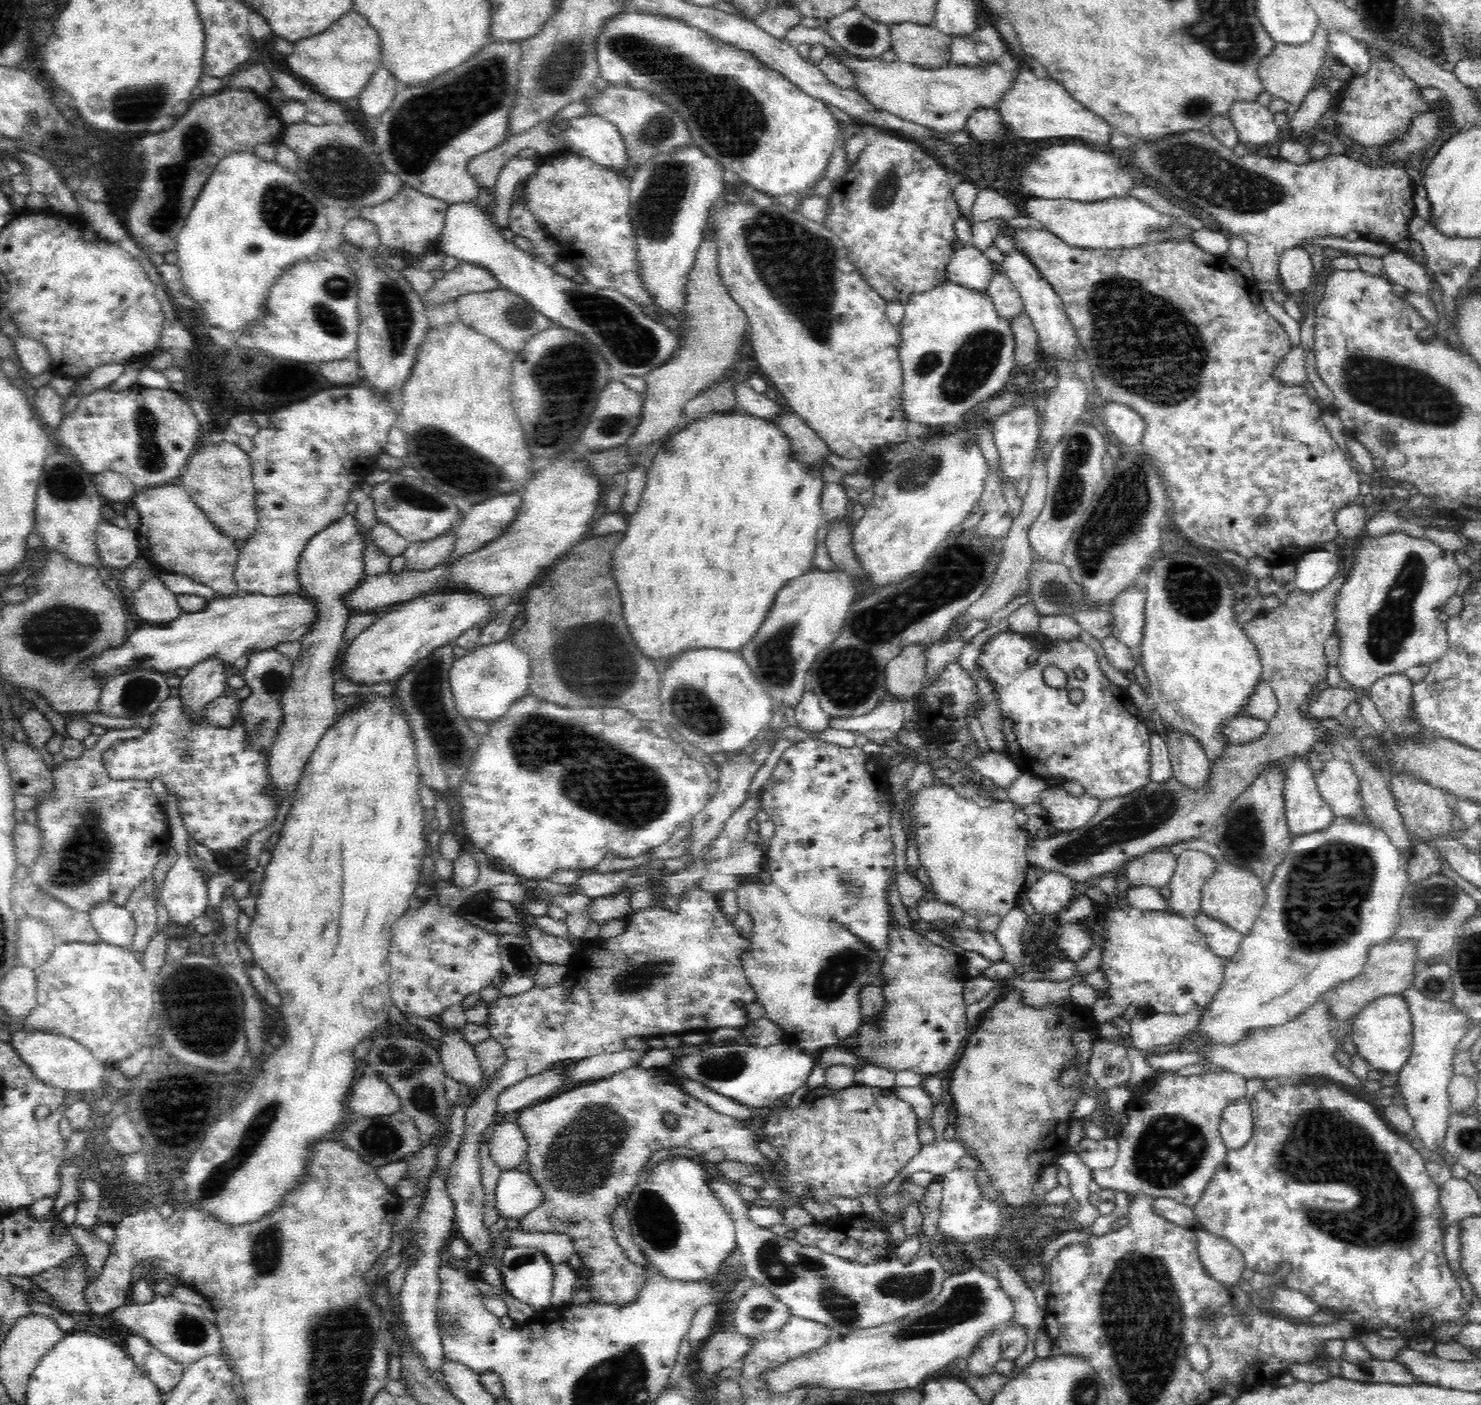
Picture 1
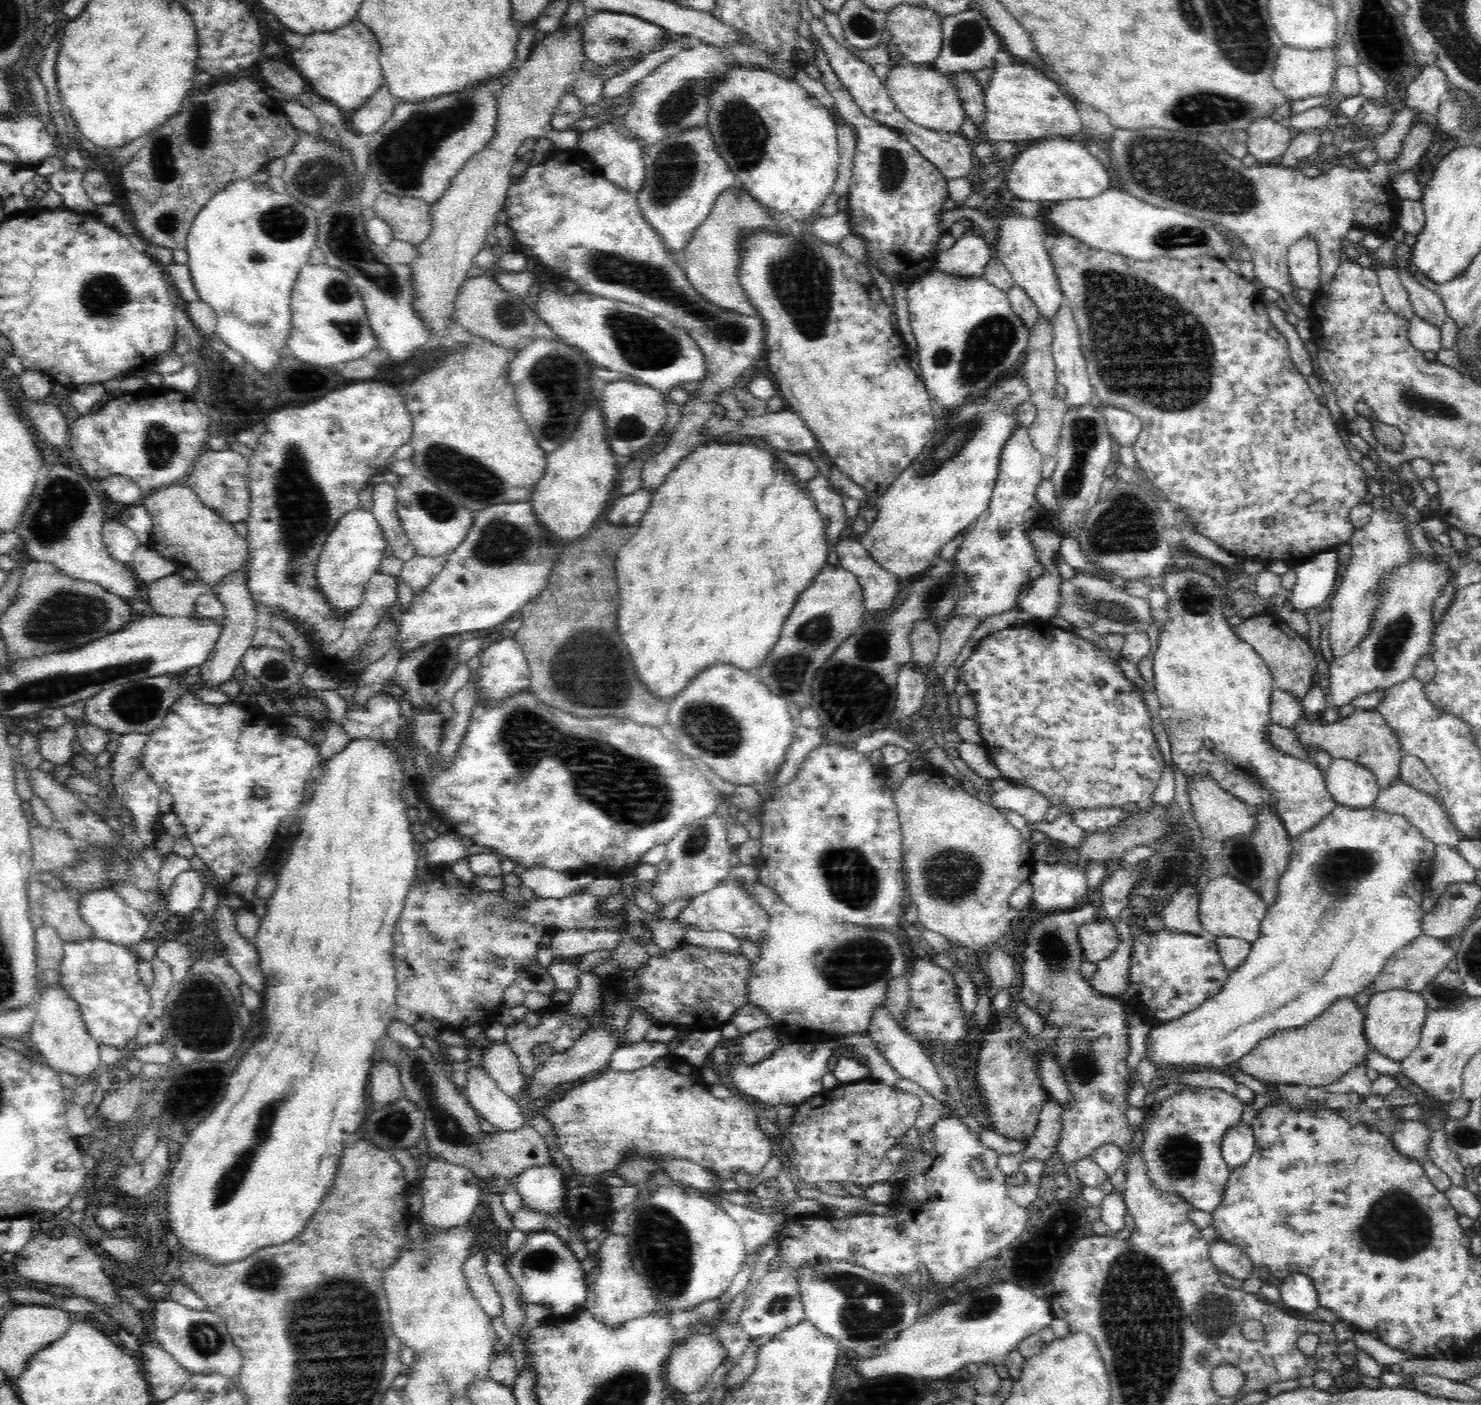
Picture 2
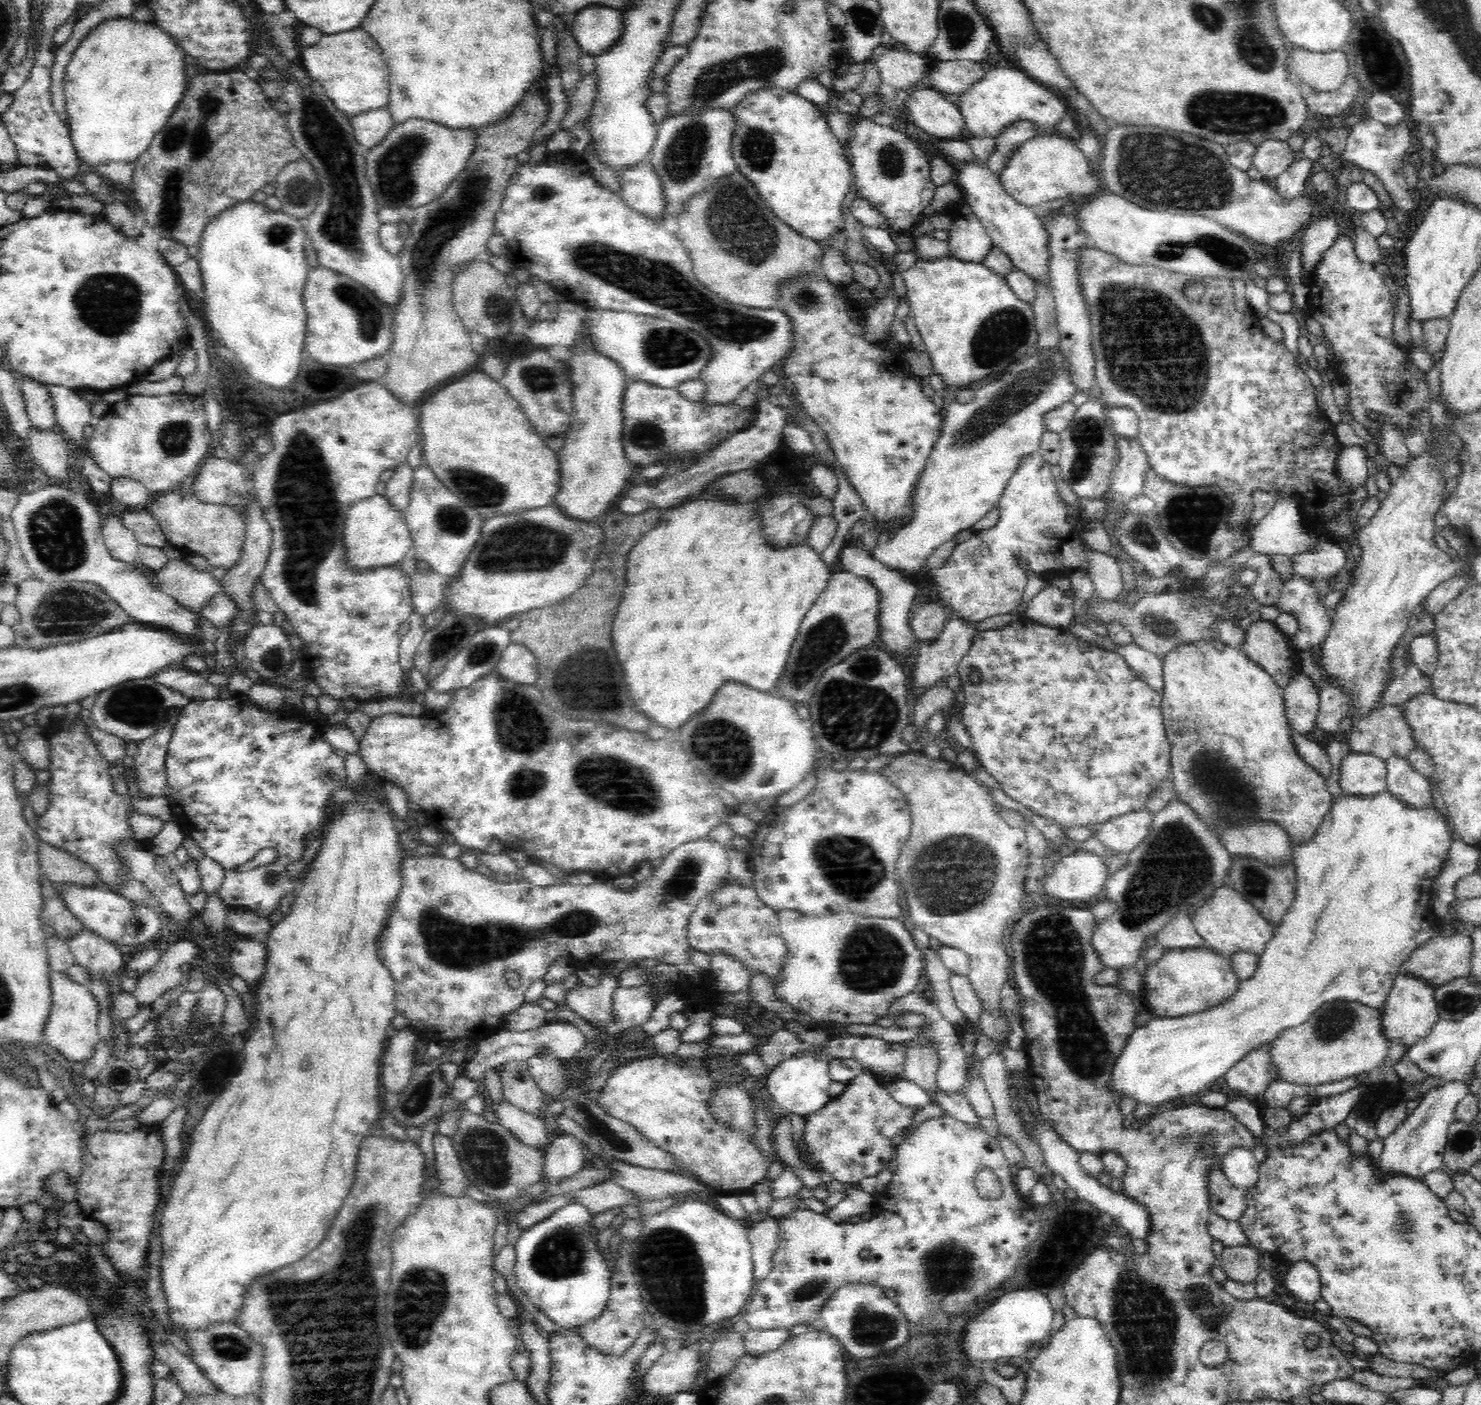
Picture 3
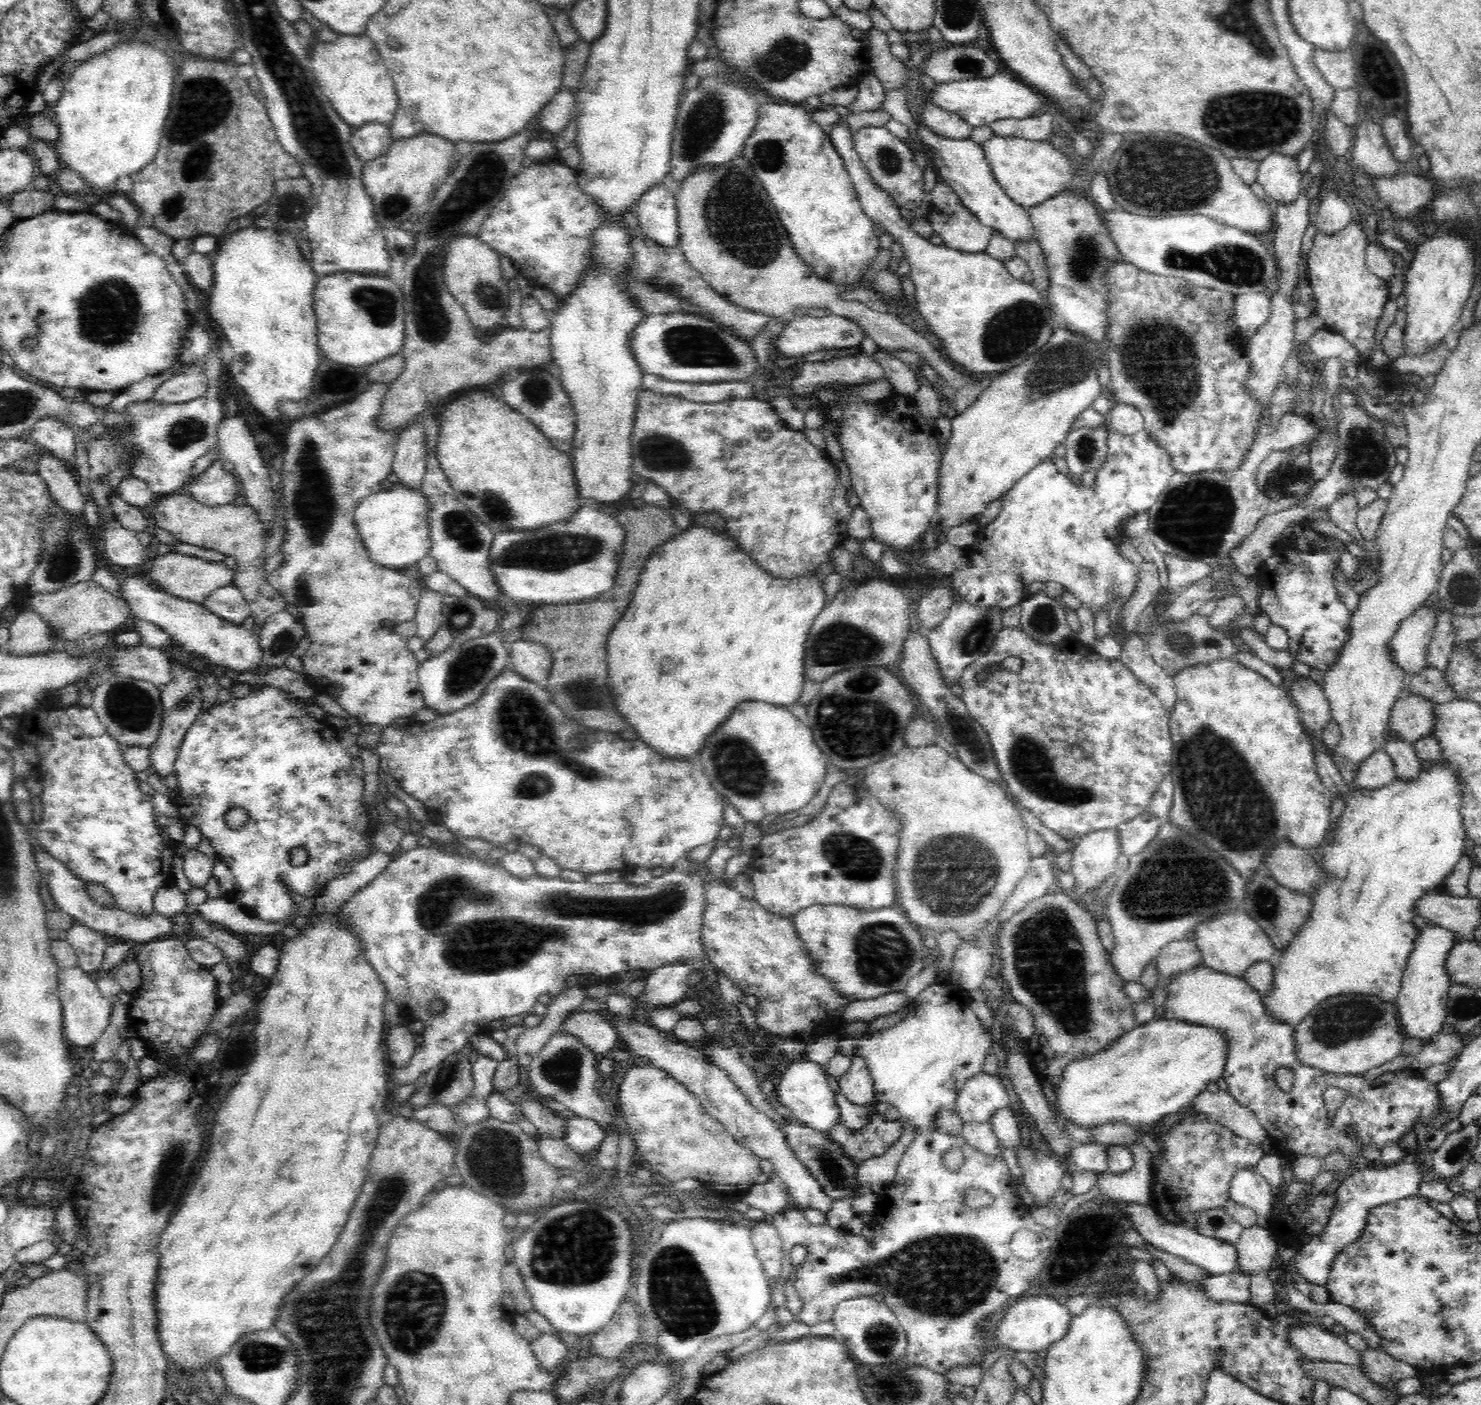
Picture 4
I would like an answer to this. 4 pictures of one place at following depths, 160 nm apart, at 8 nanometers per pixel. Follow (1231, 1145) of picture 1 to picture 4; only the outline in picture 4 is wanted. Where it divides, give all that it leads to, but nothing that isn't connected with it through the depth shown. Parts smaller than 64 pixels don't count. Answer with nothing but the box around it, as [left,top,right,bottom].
[1229,1170,1272,1228]

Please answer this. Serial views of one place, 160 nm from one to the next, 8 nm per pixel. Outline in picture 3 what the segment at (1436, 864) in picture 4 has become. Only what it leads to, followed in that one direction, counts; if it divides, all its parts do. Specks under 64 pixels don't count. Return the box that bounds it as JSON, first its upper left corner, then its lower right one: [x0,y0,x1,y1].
[1107,789,1454,1112]

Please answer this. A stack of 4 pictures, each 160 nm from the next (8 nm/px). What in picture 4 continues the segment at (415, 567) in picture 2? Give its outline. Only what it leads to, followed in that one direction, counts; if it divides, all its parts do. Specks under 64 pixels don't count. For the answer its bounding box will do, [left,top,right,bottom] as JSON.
[416,587,443,644]

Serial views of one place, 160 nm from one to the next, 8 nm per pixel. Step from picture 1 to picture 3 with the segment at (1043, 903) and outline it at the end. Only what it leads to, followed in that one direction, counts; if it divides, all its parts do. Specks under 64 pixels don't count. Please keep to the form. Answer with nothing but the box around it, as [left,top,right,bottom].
[1042,849,1108,901]

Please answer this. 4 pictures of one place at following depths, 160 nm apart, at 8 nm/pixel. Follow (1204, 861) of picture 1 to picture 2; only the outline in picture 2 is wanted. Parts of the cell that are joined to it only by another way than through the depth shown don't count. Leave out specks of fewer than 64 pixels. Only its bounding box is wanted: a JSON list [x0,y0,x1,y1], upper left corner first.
[1161,881,1207,936]

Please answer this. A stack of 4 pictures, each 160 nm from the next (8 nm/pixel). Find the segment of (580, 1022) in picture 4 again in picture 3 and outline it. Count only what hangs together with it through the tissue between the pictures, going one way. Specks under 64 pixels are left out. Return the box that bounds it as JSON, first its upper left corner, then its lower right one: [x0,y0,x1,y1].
[464,1021,586,1080]

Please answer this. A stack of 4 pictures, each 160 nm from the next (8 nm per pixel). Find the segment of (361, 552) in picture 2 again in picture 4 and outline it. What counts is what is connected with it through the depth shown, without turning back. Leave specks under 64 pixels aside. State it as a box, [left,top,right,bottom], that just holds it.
[354,483,432,569]

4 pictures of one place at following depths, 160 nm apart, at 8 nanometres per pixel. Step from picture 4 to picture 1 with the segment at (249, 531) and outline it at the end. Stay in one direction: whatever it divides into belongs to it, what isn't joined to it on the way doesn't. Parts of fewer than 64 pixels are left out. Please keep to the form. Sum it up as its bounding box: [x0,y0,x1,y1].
[133,485,239,596]

